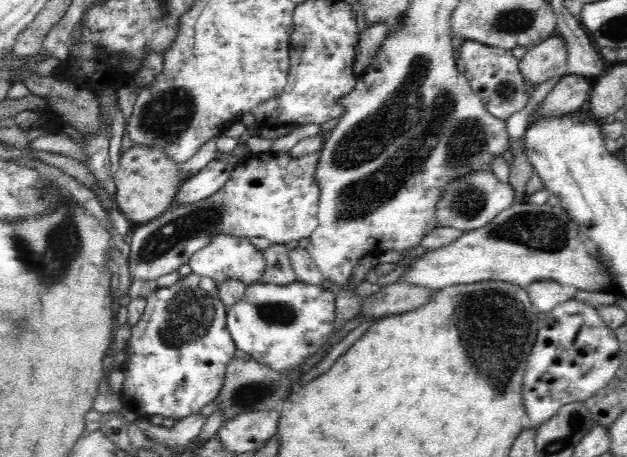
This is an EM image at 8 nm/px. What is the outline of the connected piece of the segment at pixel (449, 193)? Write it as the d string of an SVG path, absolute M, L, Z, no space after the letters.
M492 171L469 173L466 177L458 178L442 192L436 206L436 216L439 226L453 227L459 230L472 231L492 222L503 210L513 202L513 189L509 183L501 183Z

